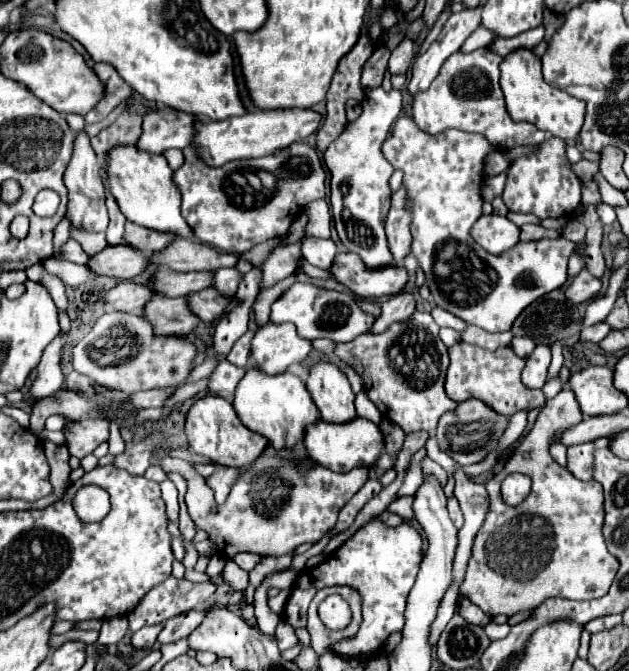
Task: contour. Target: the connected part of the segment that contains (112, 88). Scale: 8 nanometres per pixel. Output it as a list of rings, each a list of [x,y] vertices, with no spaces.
[[[95,63],[93,69],[95,69],[95,73],[99,75],[99,79],[107,85],[107,93],[105,93],[105,97],[97,103],[97,107],[85,115],[85,123],[89,123],[89,125],[93,125],[93,123],[97,123],[97,121],[105,119],[123,99],[131,97],[131,93],[133,93],[133,89],[129,87],[129,83],[125,83],[125,81],[117,75],[117,71],[113,71],[111,65],[107,65],[107,63]]]

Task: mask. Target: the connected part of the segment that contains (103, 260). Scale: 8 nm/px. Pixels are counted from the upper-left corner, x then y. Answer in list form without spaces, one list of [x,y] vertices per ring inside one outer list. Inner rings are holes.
[[[107,245],[103,251],[89,257],[87,267],[97,275],[115,279],[133,279],[147,267],[147,257],[131,245]]]

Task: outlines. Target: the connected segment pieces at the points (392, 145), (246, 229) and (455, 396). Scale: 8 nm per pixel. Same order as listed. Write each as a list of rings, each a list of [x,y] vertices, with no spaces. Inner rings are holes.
[[[399,117],[397,121],[395,121],[395,125],[393,125],[393,131],[391,131],[391,135],[385,139],[385,143],[383,143],[383,155],[385,155],[385,159],[395,167],[395,169],[401,169],[403,171],[403,185],[405,185],[405,189],[407,189],[407,211],[411,213],[411,225],[409,225],[409,229],[411,229],[411,235],[413,235],[413,245],[411,245],[411,249],[413,249],[413,255],[417,257],[417,261],[419,261],[419,265],[421,265],[421,269],[423,269],[423,273],[425,273],[425,283],[429,285],[429,289],[431,289],[431,295],[433,295],[433,299],[435,299],[435,305],[439,305],[439,307],[443,307],[445,311],[449,311],[449,313],[453,313],[453,315],[457,315],[457,317],[461,317],[465,323],[471,323],[471,325],[477,325],[477,327],[481,327],[481,329],[485,329],[485,331],[509,331],[511,329],[511,325],[513,325],[513,321],[517,319],[517,315],[529,305],[529,303],[533,303],[535,299],[539,299],[539,297],[543,297],[545,293],[549,293],[549,291],[553,291],[553,289],[559,289],[563,283],[565,283],[565,279],[567,279],[567,261],[569,261],[569,255],[573,253],[573,243],[569,241],[569,239],[565,239],[565,237],[557,237],[557,239],[537,239],[537,241],[519,241],[515,247],[511,247],[509,251],[505,251],[505,253],[501,253],[501,255],[491,255],[491,253],[487,253],[481,245],[477,245],[475,241],[473,241],[473,237],[471,237],[471,227],[473,227],[473,223],[481,217],[481,213],[483,213],[483,199],[481,199],[481,185],[483,185],[483,179],[485,179],[485,157],[487,155],[491,155],[495,151],[495,147],[483,137],[483,135],[477,135],[477,133],[465,133],[465,131],[457,131],[457,129],[447,129],[447,131],[443,131],[443,133],[439,133],[439,135],[429,135],[429,133],[425,133],[425,131],[421,131],[415,123],[413,123],[413,119],[411,117]]]
[[[303,141],[259,159],[229,161],[221,167],[205,165],[191,147],[185,147],[183,153],[185,163],[173,175],[183,195],[183,217],[193,227],[197,241],[225,253],[241,255],[265,239],[283,235],[307,203],[325,197],[325,171],[317,151]],[[249,173],[271,173],[275,185],[249,185]]]
[[[457,343],[449,347],[449,369],[445,379],[445,391],[455,402],[459,403],[469,397],[483,399],[489,407],[493,407],[501,415],[513,415],[523,409],[543,407],[545,395],[541,389],[533,391],[521,383],[521,369],[525,367],[525,359],[517,357],[511,347],[499,347],[497,351],[485,351],[469,343]]]

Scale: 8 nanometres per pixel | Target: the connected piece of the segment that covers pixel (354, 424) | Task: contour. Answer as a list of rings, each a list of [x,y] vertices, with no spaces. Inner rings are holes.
[[[357,417],[343,425],[325,423],[325,421],[311,425],[305,433],[305,447],[307,447],[307,453],[319,461],[319,465],[337,473],[345,473],[345,471],[351,471],[353,467],[373,467],[373,463],[383,453],[385,439],[381,429],[373,421]]]

